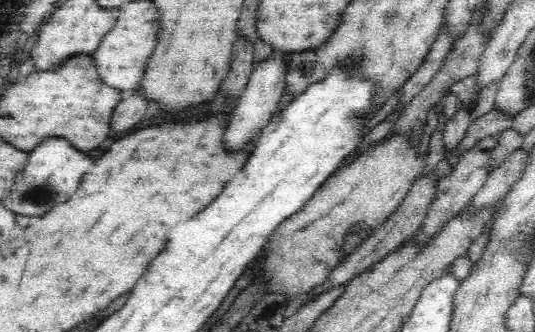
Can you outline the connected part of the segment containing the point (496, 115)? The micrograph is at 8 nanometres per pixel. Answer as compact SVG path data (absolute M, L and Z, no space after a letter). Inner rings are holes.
M491 110L472 121L465 137L459 141L457 150L459 150L459 153L463 153L474 146L483 136L495 136L497 133L503 133L503 131L512 127L513 120L513 116L507 116L499 110Z

